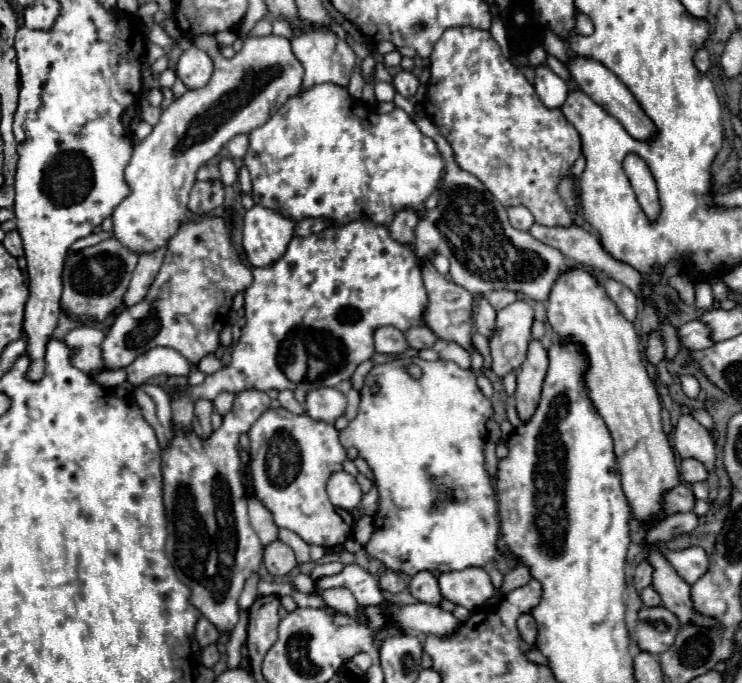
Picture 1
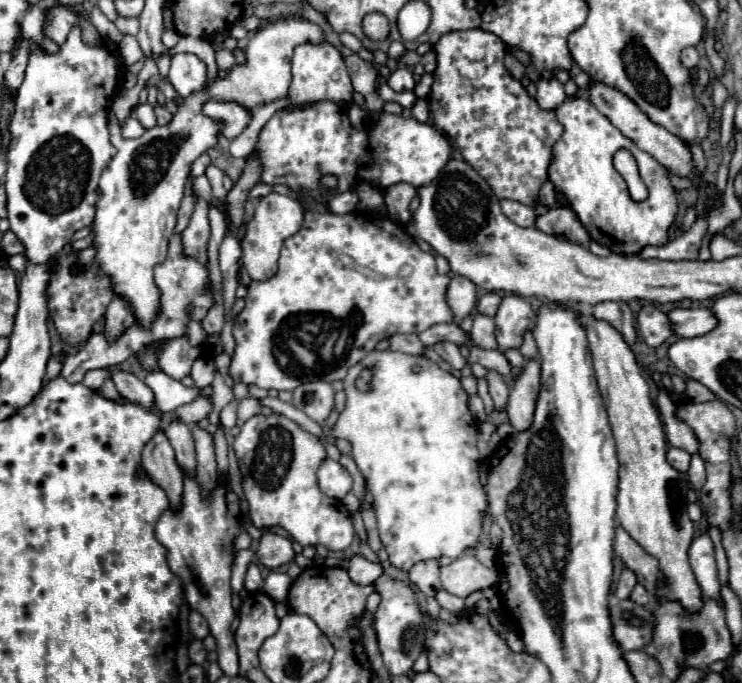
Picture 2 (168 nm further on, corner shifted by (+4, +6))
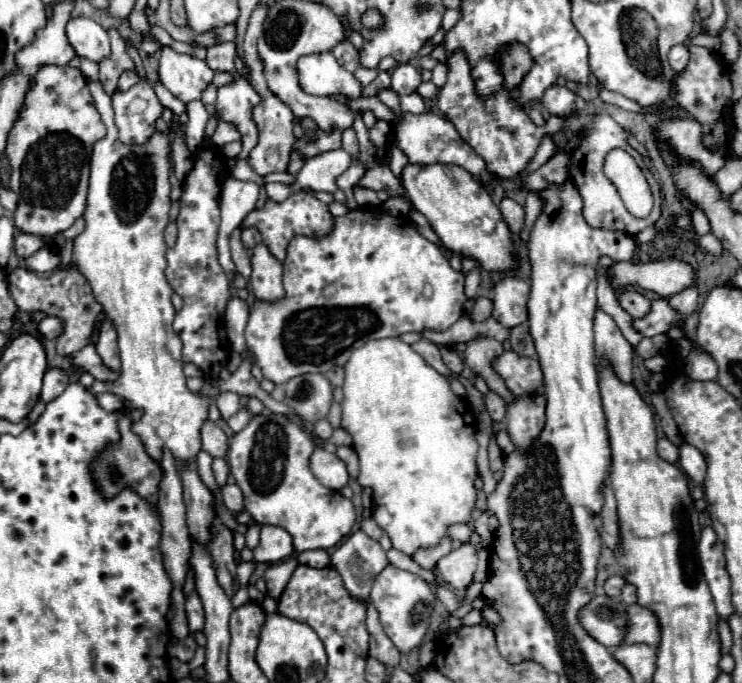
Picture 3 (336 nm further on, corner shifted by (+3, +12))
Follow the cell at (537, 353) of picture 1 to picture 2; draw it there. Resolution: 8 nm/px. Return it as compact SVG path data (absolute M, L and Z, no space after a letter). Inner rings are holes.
M528 360L520 376L510 388L510 400L506 406L514 432L524 432L532 426L534 408L540 392L540 362Z

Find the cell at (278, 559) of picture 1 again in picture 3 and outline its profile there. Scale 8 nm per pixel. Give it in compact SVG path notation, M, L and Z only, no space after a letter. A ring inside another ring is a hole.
M261 526L261 542L253 550L255 562L275 564L293 554L293 540L287 530L279 526Z

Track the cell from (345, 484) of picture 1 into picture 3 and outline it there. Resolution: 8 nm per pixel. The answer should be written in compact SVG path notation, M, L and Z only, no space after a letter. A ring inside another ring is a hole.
M315 448L311 456L311 472L321 484L325 484L331 490L341 490L349 482L345 462L337 458L337 454L331 454L323 448Z

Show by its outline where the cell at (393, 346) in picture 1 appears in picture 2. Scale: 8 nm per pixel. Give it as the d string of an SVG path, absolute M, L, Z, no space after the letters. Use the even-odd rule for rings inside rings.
M394 334L388 340L390 340L390 348L392 350L404 352L404 354L412 354L412 356L424 356L426 354L426 348L418 340L416 334Z

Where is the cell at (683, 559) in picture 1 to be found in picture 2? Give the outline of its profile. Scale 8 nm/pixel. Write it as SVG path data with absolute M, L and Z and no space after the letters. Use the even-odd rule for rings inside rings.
M708 532L700 534L692 546L690 546L690 566L694 570L694 576L704 592L706 598L716 600L720 606L724 606L724 600L720 596L720 580L718 580L718 568L714 558L714 544Z

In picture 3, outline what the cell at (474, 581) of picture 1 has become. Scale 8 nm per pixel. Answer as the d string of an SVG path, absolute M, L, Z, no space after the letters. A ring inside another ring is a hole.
M461 544L457 550L451 550L437 562L441 578L453 590L465 590L473 582L477 568L477 548L471 544Z

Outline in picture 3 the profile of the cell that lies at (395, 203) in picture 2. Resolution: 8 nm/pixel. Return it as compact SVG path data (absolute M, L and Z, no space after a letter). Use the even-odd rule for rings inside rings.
M391 148L391 162L389 162L389 168L391 168L391 172L397 176L397 178L401 178L401 172L403 172L403 168L405 168L405 164L407 164L409 160L407 160L407 156L399 150L399 148Z

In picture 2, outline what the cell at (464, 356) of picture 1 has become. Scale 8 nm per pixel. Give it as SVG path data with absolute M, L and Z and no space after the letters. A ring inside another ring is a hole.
M438 342L438 344L434 346L434 350L436 350L452 368L462 370L462 368L466 366L466 358L460 354L460 348L458 348L456 344L452 344L452 342Z

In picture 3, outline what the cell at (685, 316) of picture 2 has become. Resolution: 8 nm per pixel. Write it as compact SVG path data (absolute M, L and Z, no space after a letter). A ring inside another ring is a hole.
M665 298L653 300L651 302L651 312L645 318L639 318L633 322L633 326L643 334L643 336L655 336L655 334L665 334L671 326L683 322L683 314L677 312L675 308L669 306Z

